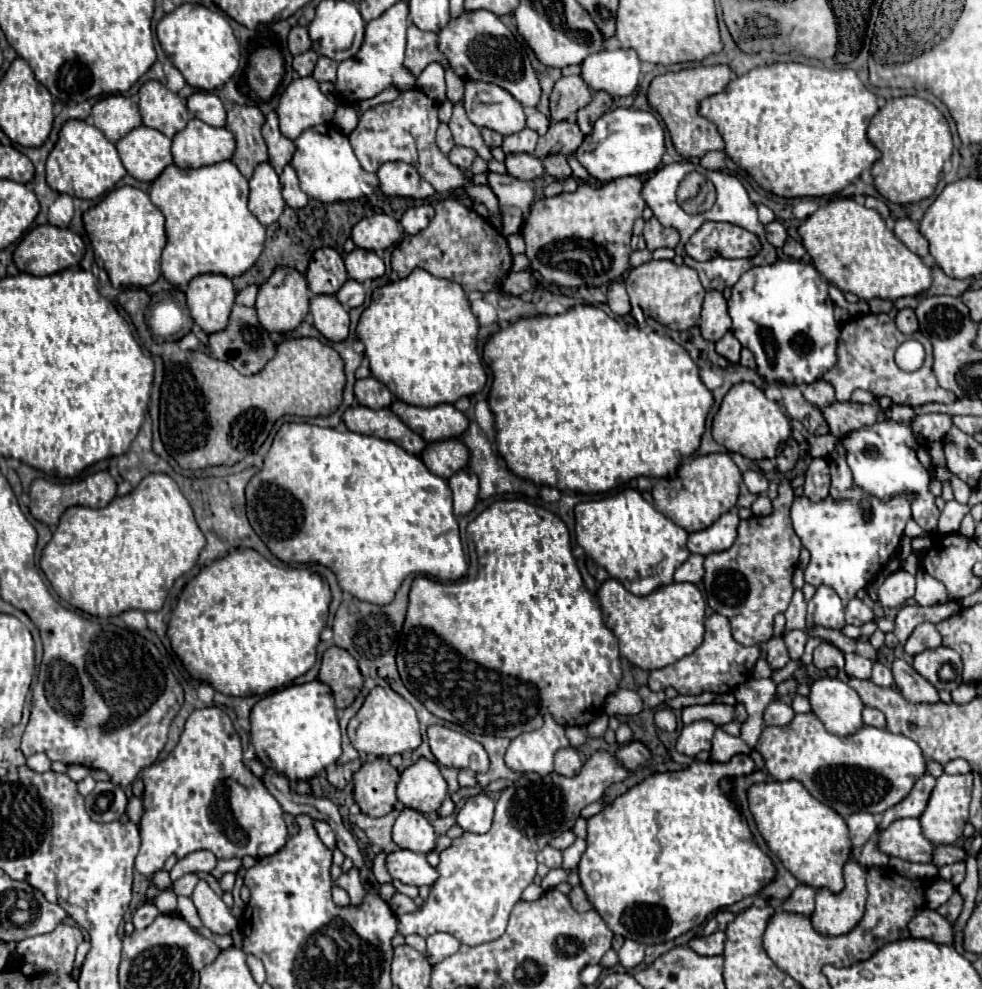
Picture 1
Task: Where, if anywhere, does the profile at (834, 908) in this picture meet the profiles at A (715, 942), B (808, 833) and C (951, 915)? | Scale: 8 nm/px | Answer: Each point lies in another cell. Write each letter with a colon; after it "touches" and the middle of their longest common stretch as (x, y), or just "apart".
A: apart
B: touches (843, 879)
C: apart

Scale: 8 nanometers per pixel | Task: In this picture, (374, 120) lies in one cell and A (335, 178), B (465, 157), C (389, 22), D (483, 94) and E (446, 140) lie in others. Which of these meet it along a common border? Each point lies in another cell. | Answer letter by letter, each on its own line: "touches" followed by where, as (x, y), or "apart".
A: touches (357, 158)
B: touches (453, 164)
C: touches (408, 89)
D: apart
E: touches (436, 143)

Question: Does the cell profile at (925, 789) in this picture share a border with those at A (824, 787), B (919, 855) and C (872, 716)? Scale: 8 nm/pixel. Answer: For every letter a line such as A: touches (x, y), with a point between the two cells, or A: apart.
A: touches (904, 797)
B: touches (896, 821)
C: apart

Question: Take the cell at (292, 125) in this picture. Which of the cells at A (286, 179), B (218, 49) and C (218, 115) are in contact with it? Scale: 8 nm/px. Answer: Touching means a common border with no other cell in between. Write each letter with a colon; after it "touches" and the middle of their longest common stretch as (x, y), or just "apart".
A: apart
B: apart
C: apart

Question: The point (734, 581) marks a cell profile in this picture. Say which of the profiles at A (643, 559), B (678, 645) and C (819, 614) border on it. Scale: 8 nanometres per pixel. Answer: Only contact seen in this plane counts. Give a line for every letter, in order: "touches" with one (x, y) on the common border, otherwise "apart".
A: apart
B: touches (704, 599)
C: apart

